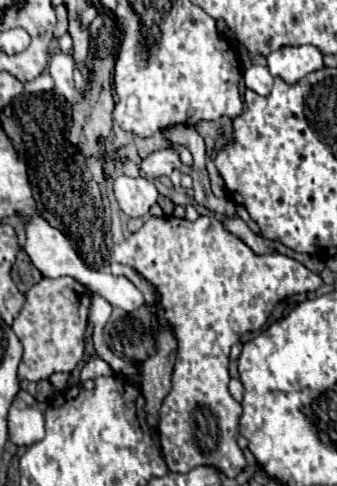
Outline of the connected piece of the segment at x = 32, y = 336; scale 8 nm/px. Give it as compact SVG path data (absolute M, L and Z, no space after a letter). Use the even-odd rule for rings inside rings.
M61 276L57 280L43 278L25 296L21 312L13 320L13 330L23 344L23 358L19 364L19 380L43 380L53 372L71 372L83 360L83 332L89 314L89 290L73 280Z

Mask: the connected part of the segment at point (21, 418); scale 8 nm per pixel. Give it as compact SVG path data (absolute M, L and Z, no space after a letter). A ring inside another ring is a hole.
M19 390L17 398L13 400L7 414L7 424L9 424L9 438L17 446L31 446L39 442L45 434L43 412L37 406L37 400L25 390Z

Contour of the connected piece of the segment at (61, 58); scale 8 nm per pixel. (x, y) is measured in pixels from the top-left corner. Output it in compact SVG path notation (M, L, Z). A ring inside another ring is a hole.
M57 52L51 56L49 72L55 80L55 92L65 96L70 103L75 102L77 94L73 79L74 70L73 52Z

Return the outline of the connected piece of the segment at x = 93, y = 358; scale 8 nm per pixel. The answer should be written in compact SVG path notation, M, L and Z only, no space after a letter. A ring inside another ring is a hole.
M91 354L89 360L85 362L83 370L81 370L81 380L97 378L99 374L113 374L113 370L109 368L109 364L103 358L99 358L97 354Z

